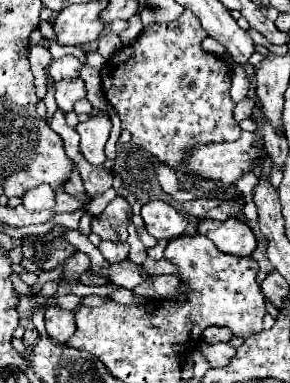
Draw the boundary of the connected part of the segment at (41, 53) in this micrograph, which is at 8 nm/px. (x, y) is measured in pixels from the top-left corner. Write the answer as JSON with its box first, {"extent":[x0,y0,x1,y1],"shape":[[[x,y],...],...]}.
{"extent":[28,44,52,101],"shape":[[[38,44],[29,49],[28,59],[34,76],[36,95],[43,101],[47,93],[45,69],[51,62],[52,55],[48,48]]]}

